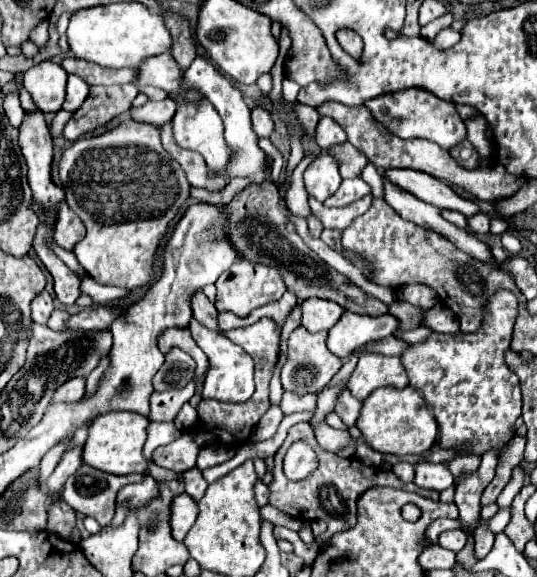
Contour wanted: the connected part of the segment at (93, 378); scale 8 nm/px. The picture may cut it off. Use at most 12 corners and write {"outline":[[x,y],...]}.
{"outline":[[102,358],[100,366],[88,376],[88,398],[108,366],[108,358]]}

